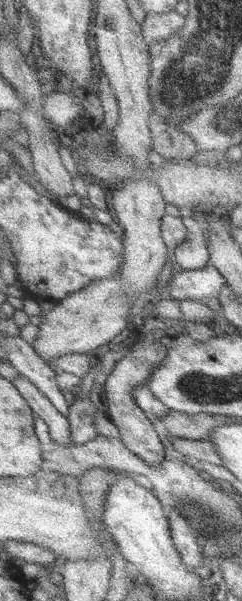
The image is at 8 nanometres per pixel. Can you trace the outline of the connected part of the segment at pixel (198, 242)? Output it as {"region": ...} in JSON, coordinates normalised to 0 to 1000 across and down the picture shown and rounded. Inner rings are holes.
{"region":[[[793,361],[756,366],[785,383],[785,398],[715,418],[715,434],[731,436],[760,451],[826,449],[868,443],[872,418],[860,394],[835,379],[839,369]]]}

